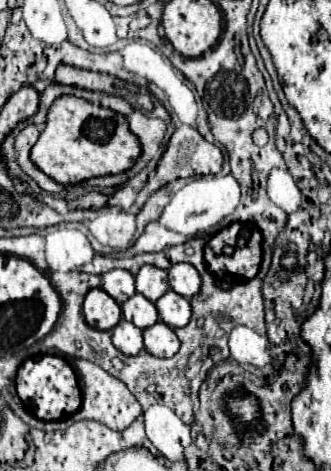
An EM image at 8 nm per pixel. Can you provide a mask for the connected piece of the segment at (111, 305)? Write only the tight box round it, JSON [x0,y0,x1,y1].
[83,287,121,331]

